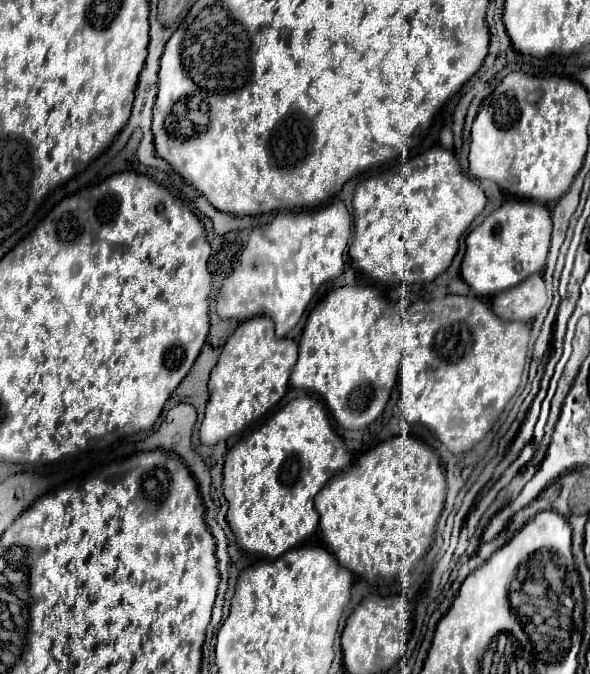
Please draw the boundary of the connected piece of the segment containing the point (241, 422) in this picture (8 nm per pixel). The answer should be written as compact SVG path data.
M252 317L238 325L226 341L222 355L210 375L210 399L204 421L200 425L200 441L214 445L240 433L246 425L270 411L288 391L288 379L298 359L298 343L292 339L276 339L274 321L270 317Z

